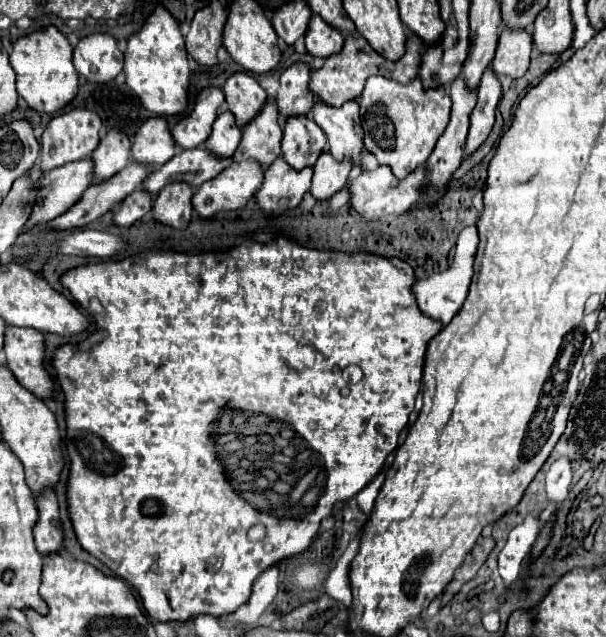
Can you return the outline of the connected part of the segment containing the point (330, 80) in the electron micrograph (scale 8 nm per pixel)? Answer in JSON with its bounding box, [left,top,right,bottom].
[310,33,424,107]

